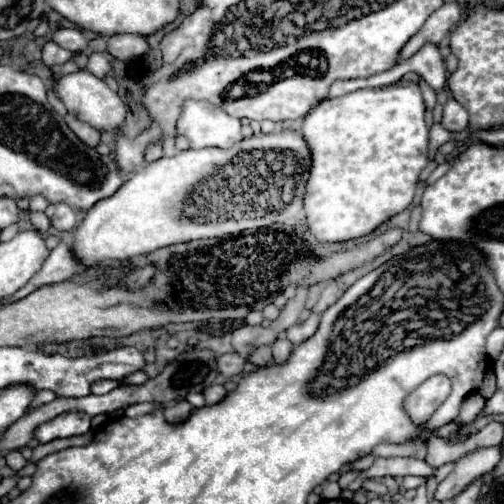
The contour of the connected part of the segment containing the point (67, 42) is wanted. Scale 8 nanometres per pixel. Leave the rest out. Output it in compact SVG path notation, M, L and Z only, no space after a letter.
M58 28L58 30L54 32L52 40L54 40L58 46L62 46L62 48L66 48L66 50L70 50L70 52L84 52L86 46L88 46L86 36L84 36L80 30L76 30L76 28Z

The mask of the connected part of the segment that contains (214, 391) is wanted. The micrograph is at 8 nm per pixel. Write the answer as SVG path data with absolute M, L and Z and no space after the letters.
M210 386L202 394L208 404L216 404L218 400L222 400L222 396L226 396L226 388L224 386Z

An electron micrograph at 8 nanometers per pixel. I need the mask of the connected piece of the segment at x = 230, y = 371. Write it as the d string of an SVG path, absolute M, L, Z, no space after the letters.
M228 352L228 354L218 356L218 370L226 378L232 378L232 376L240 374L242 368L244 368L244 364L246 364L246 360L240 354L236 354L236 352Z

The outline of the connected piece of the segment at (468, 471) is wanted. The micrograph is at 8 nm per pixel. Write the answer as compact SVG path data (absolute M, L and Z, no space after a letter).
M496 446L492 448L480 448L474 454L468 454L456 462L456 468L438 484L434 498L438 502L444 502L448 498L458 496L472 480L480 478L482 474L490 472L500 462L500 450Z

